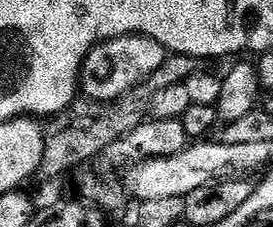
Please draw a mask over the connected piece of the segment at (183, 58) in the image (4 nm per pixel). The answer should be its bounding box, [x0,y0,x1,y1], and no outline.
[41,54,201,179]

